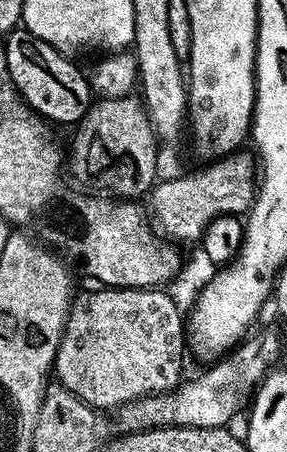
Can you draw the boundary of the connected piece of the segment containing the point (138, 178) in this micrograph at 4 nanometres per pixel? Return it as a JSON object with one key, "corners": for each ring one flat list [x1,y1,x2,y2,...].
{"corners":[[135,96,119,98,101,98,89,106,86,115,75,128,72,153,68,155,66,167,73,179,82,187,100,195,108,194,111,198,122,201,145,196,157,182,157,153,159,144,145,106]]}

